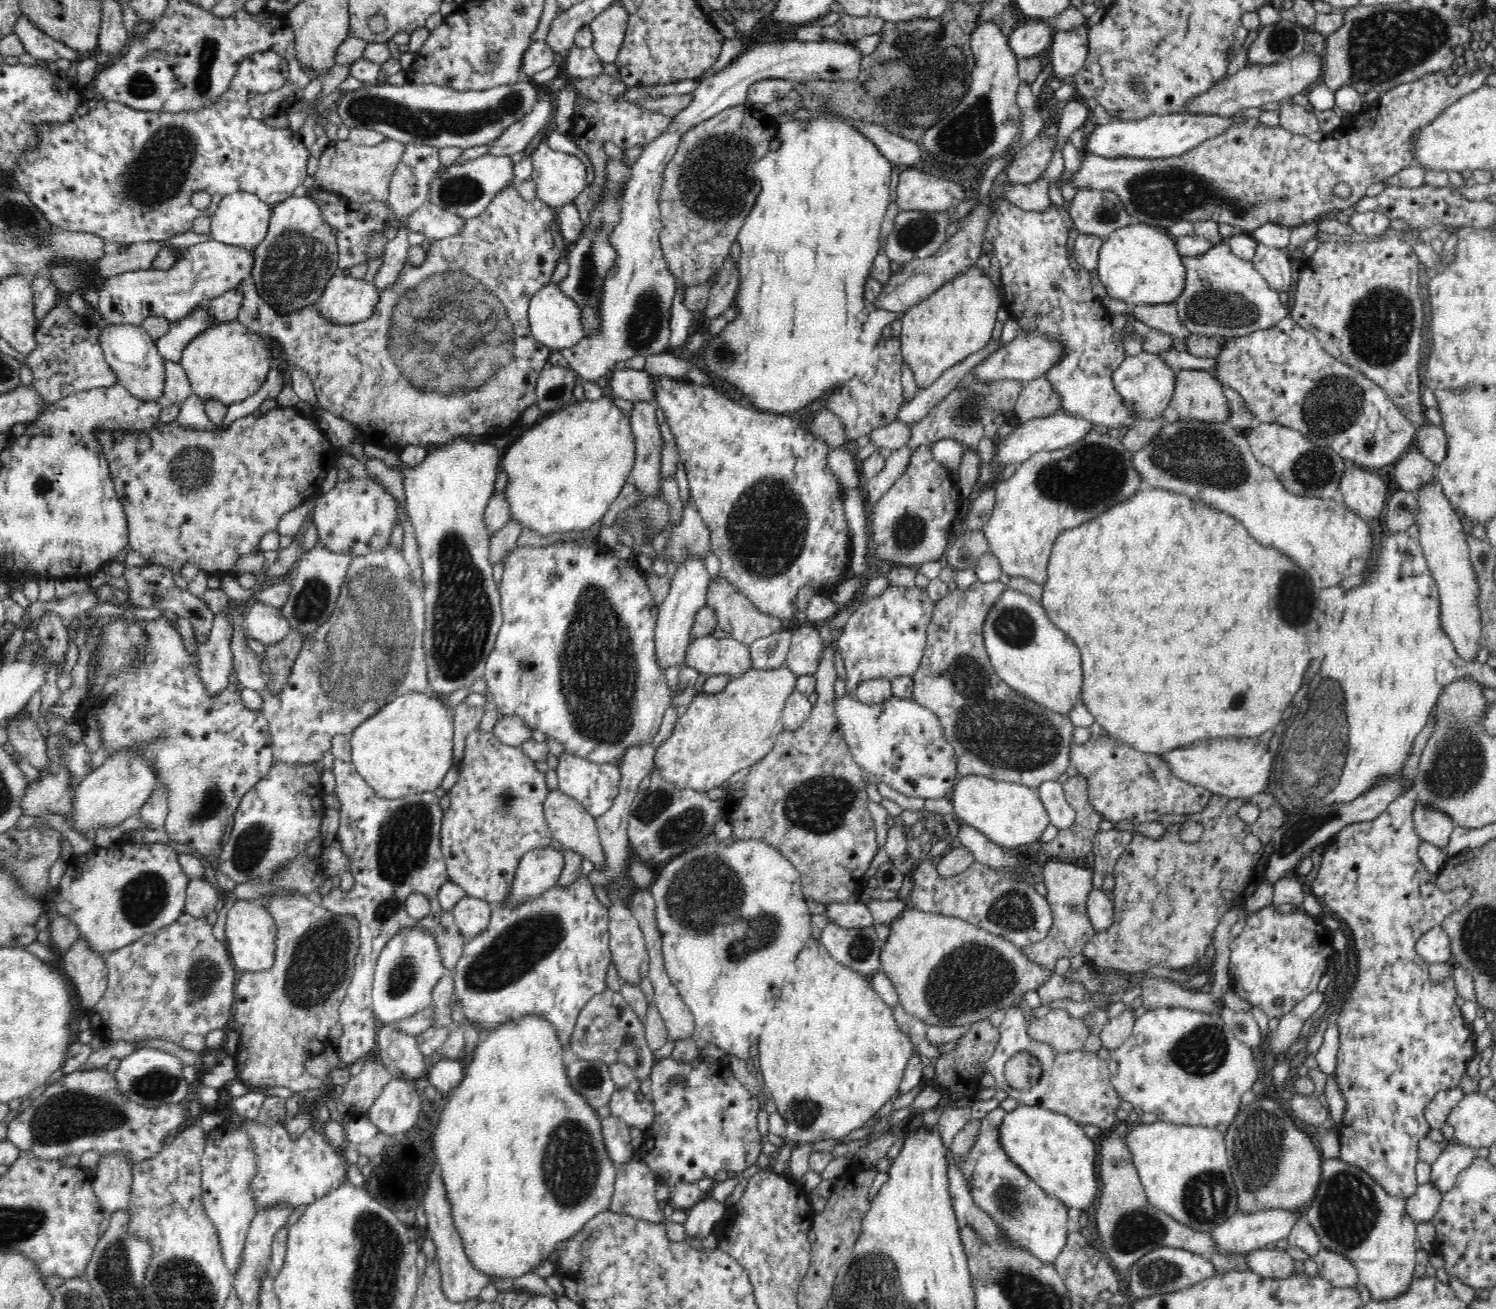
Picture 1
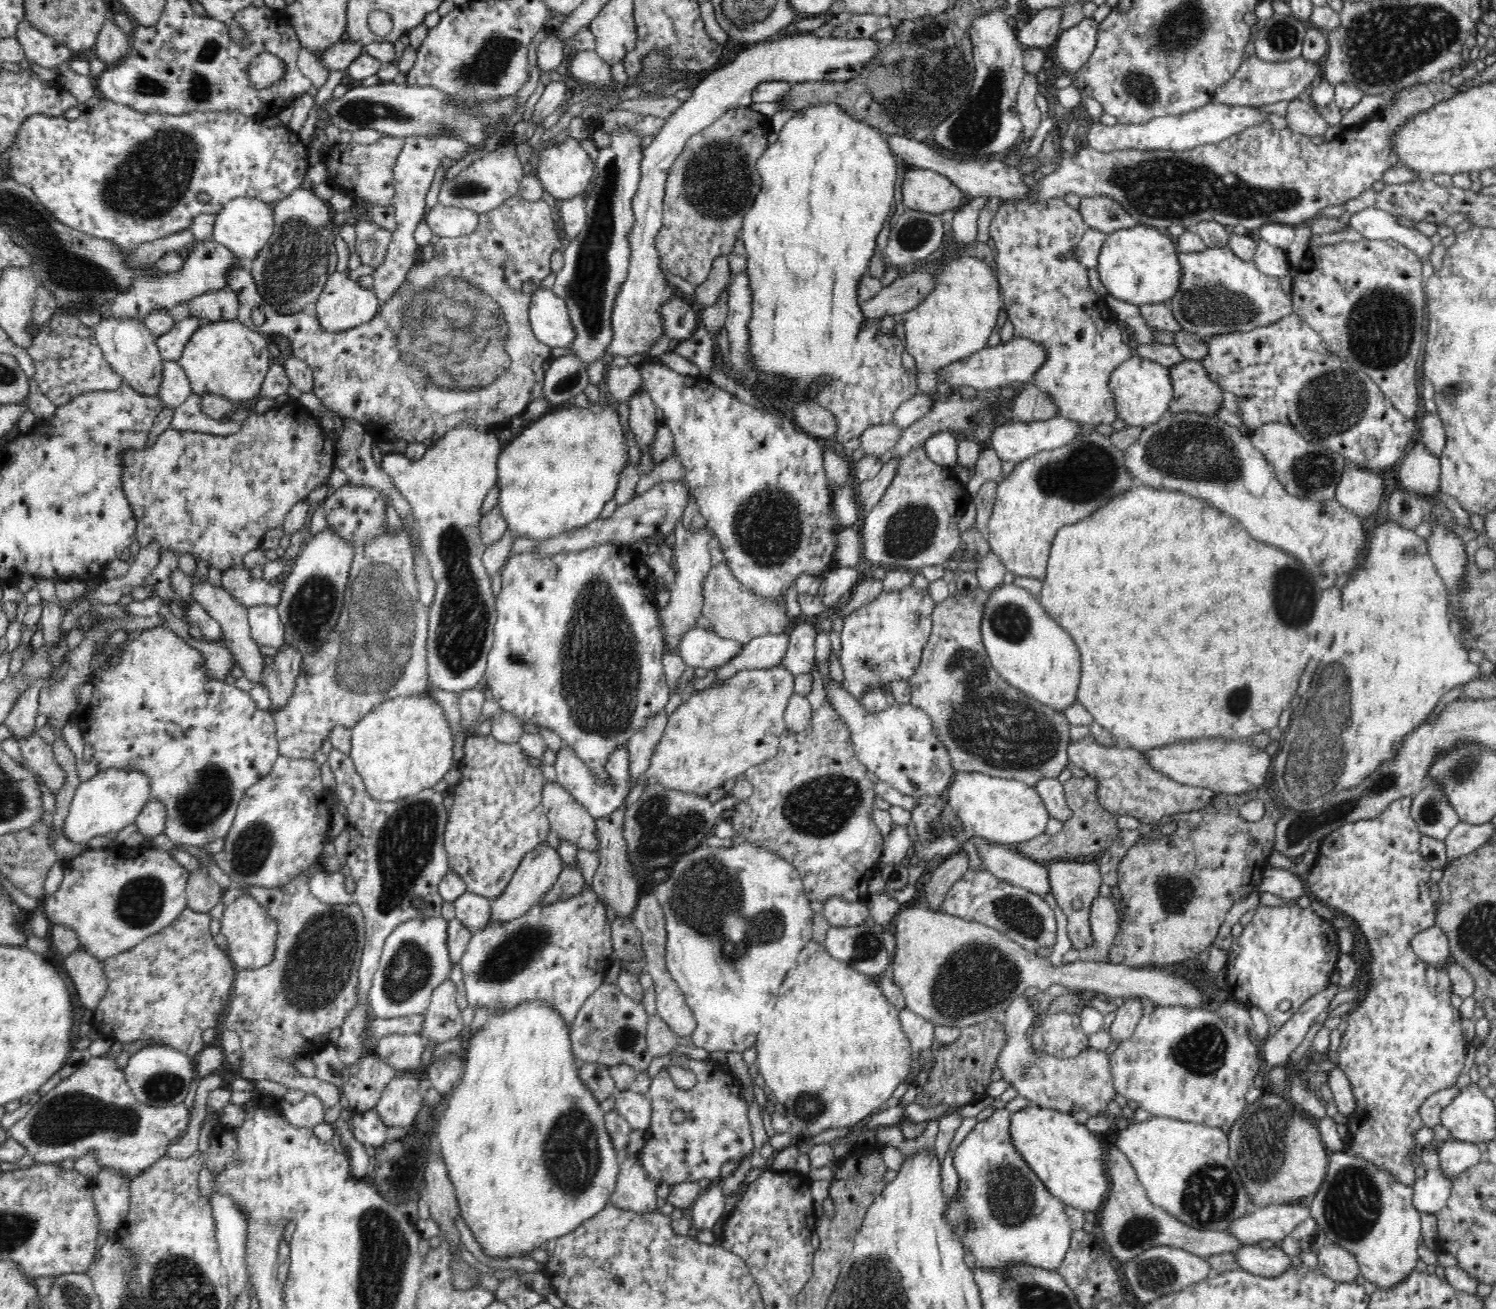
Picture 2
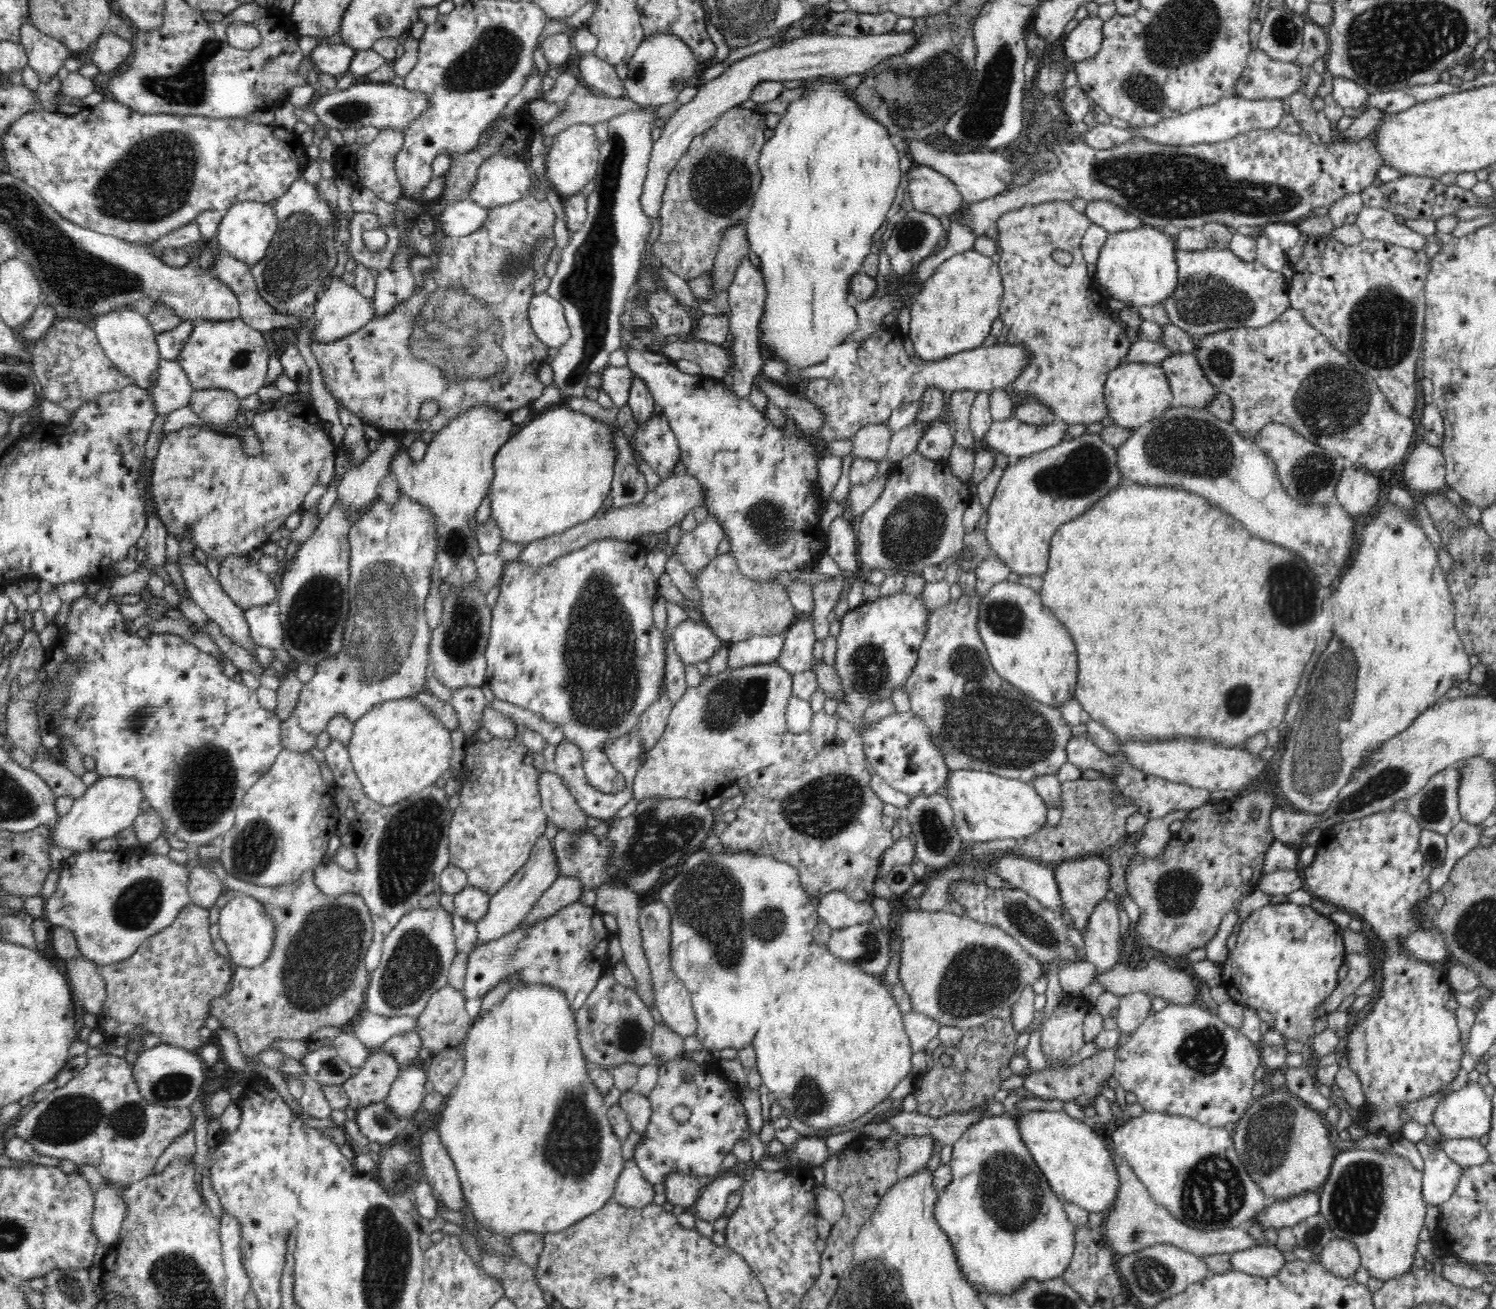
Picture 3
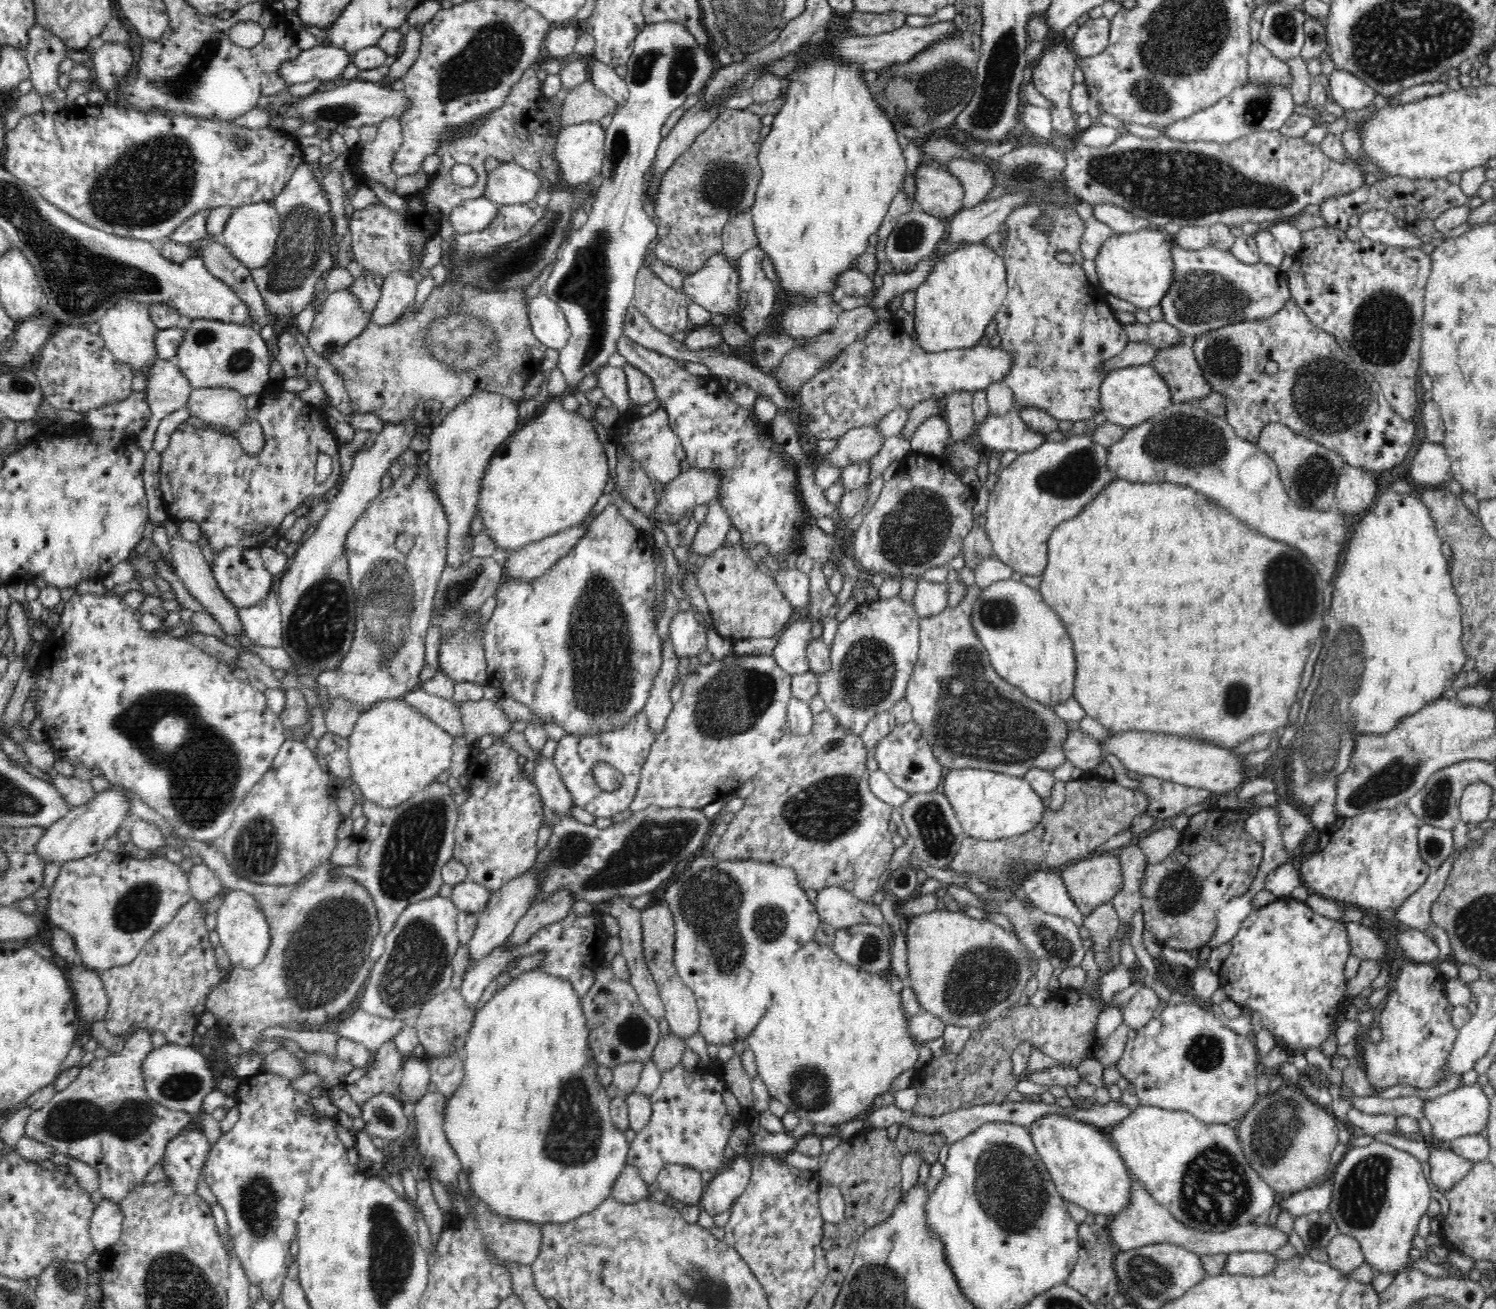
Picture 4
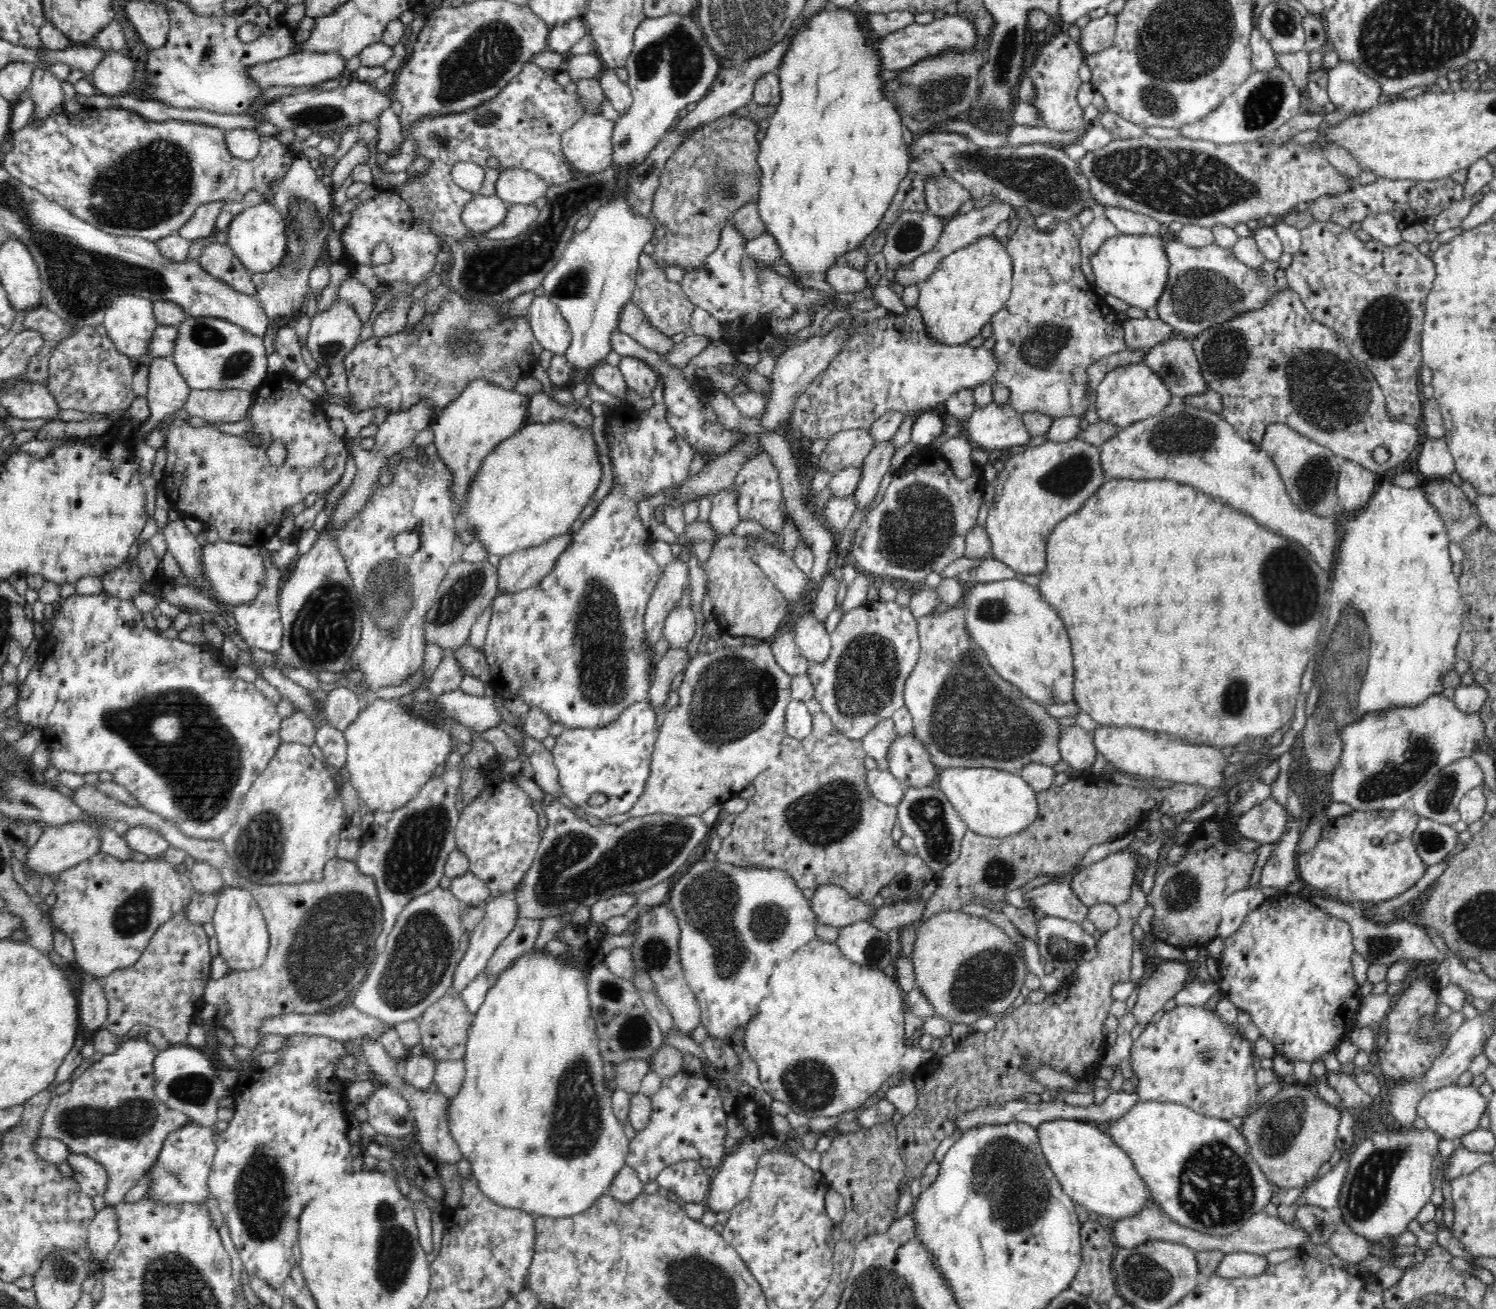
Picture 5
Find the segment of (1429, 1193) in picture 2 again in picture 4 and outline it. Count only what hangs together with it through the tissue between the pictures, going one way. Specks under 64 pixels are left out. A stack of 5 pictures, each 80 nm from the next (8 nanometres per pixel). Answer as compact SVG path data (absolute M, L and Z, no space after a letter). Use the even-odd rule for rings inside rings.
M1429 1148L1430 1180L1446 1194L1467 1172L1475 1169L1474 1162L1464 1159L1452 1150Z

